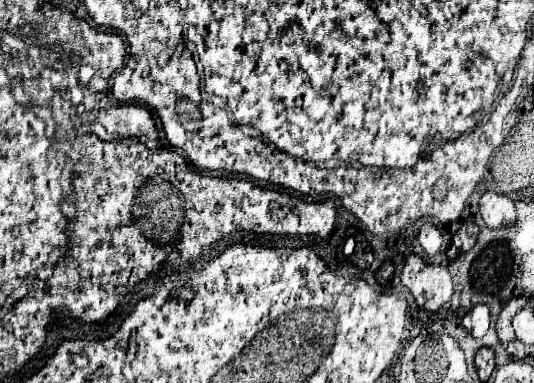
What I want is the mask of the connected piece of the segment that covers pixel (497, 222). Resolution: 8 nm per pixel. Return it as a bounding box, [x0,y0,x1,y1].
[479,192,515,228]

